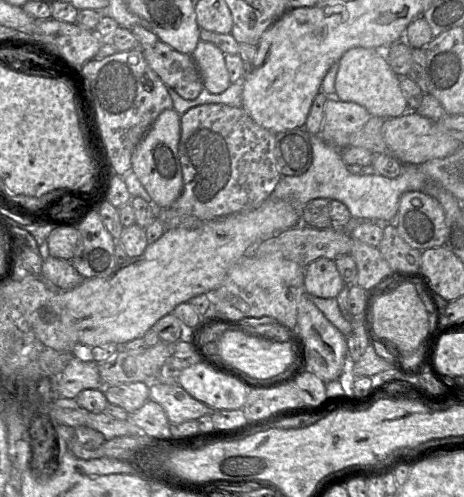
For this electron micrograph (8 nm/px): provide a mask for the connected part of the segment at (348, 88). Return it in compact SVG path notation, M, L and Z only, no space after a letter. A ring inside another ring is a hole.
M362 47L348 50L339 60L335 94L343 102L363 106L372 117L397 118L408 112L408 101L400 87L399 77L388 64L383 50Z

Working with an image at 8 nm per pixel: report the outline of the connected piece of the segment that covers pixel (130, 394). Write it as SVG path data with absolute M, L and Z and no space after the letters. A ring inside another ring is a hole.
M133 382L102 388L110 404L133 414L149 400L149 383Z

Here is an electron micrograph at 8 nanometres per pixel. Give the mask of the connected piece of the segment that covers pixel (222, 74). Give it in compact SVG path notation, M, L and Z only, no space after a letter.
M199 41L192 53L203 87L212 94L220 94L230 86L225 54L210 42Z

